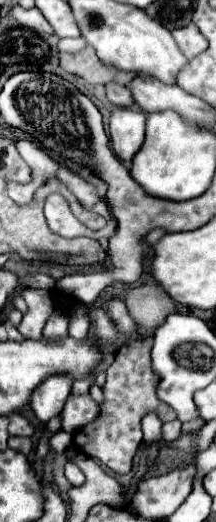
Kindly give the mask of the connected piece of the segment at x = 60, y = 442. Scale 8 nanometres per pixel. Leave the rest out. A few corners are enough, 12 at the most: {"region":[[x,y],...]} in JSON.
{"region":[[60,431],[49,443],[56,454],[63,454],[73,442],[73,435]]}

